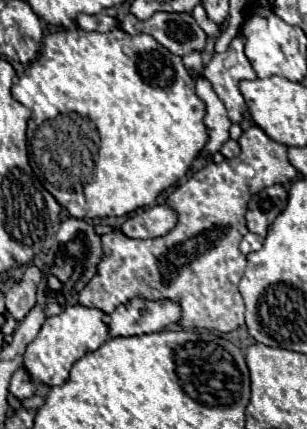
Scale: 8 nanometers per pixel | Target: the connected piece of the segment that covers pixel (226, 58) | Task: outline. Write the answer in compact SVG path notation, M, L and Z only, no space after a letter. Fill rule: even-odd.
M235 36L223 54L215 54L205 66L205 78L213 84L213 90L227 108L227 116L233 124L241 124L247 104L239 92L241 80L255 80L257 74L243 54L243 38Z

